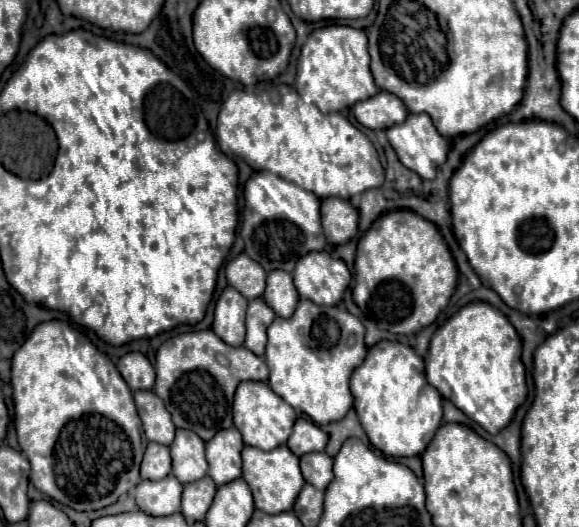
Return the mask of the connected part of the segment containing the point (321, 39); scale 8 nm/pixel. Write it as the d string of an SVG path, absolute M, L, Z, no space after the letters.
M329 25L313 31L305 41L297 61L295 89L305 101L317 105L321 113L347 111L357 101L377 95L379 87L375 85L369 69L365 31L347 25Z

